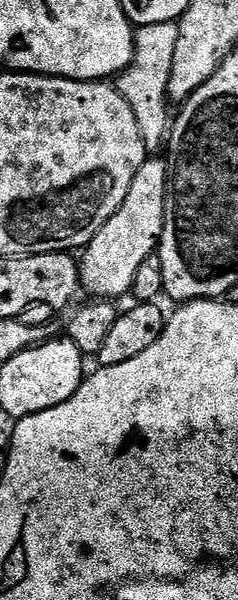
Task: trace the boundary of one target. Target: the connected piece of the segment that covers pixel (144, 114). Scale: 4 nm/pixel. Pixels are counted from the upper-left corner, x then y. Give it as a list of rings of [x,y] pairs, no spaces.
[[[160,23],[159,25],[147,25],[136,28],[133,32],[133,60],[129,67],[120,75],[116,76],[115,86],[117,91],[131,105],[131,113],[135,113],[135,121],[139,124],[139,137],[143,137],[143,145],[146,152],[157,153],[166,146],[167,136],[171,130],[171,111],[169,115],[170,100],[167,98],[169,92],[169,77],[171,65],[175,59],[175,41],[179,39],[177,23]]]

